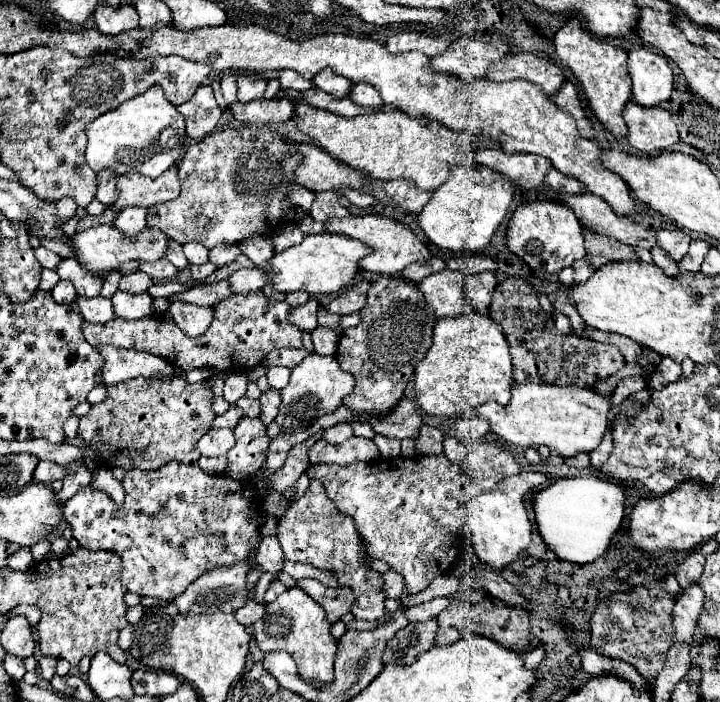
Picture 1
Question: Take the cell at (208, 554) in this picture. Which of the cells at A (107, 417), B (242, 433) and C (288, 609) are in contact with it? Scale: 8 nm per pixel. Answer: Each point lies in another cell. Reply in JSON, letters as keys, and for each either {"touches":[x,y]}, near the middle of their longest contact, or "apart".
{"A":{"touches":[161,466]},"B":{"touches":[236,478]},"C":"apart"}

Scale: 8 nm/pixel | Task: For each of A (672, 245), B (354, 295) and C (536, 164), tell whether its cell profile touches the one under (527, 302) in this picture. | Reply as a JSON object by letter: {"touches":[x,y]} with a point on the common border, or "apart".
{"A":"apart","B":"apart","C":"apart"}

